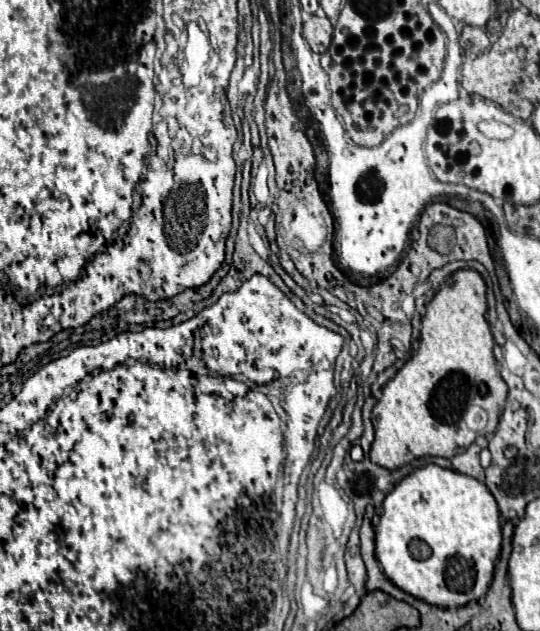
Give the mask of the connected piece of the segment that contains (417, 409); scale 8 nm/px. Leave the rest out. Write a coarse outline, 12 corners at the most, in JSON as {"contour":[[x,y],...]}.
{"contour":[[460,269],[372,411],[370,461],[454,457],[508,385],[486,283]]}

